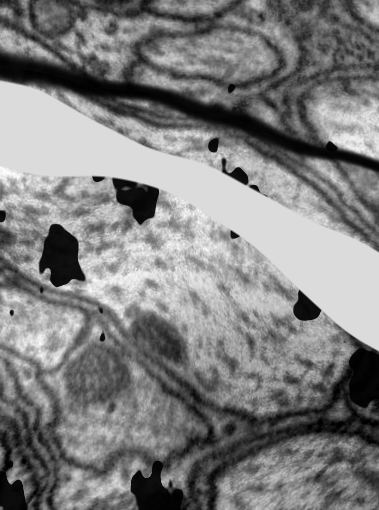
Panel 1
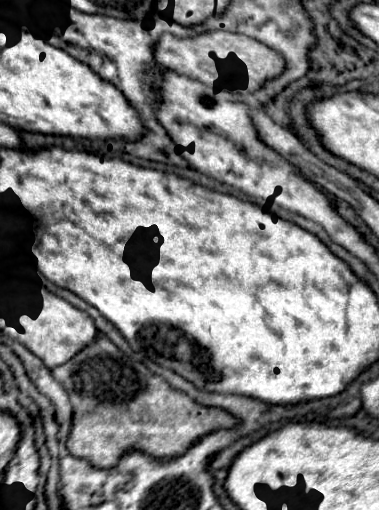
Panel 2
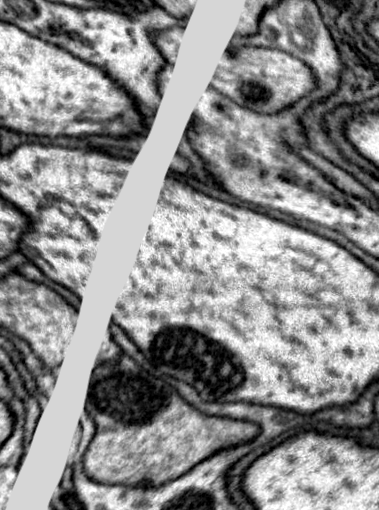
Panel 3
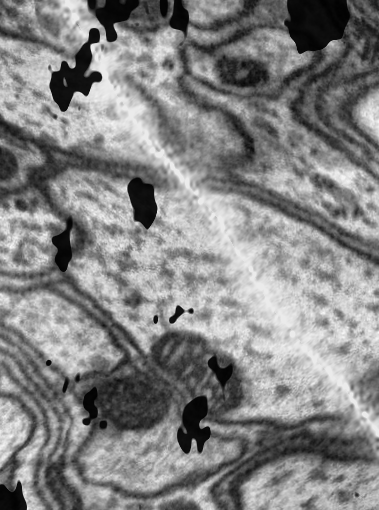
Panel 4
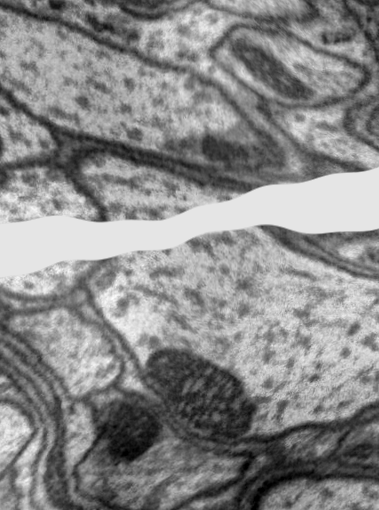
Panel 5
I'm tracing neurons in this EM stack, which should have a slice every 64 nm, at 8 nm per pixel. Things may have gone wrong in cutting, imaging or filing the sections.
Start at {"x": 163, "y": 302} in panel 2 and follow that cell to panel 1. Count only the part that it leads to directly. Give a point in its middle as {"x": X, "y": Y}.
{"x": 187, "y": 265}

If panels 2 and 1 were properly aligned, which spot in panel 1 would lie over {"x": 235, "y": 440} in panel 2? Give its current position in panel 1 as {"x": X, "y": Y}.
{"x": 219, "y": 467}

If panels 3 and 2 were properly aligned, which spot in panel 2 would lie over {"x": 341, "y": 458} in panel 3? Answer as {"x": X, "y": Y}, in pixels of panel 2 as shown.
{"x": 321, "y": 454}

